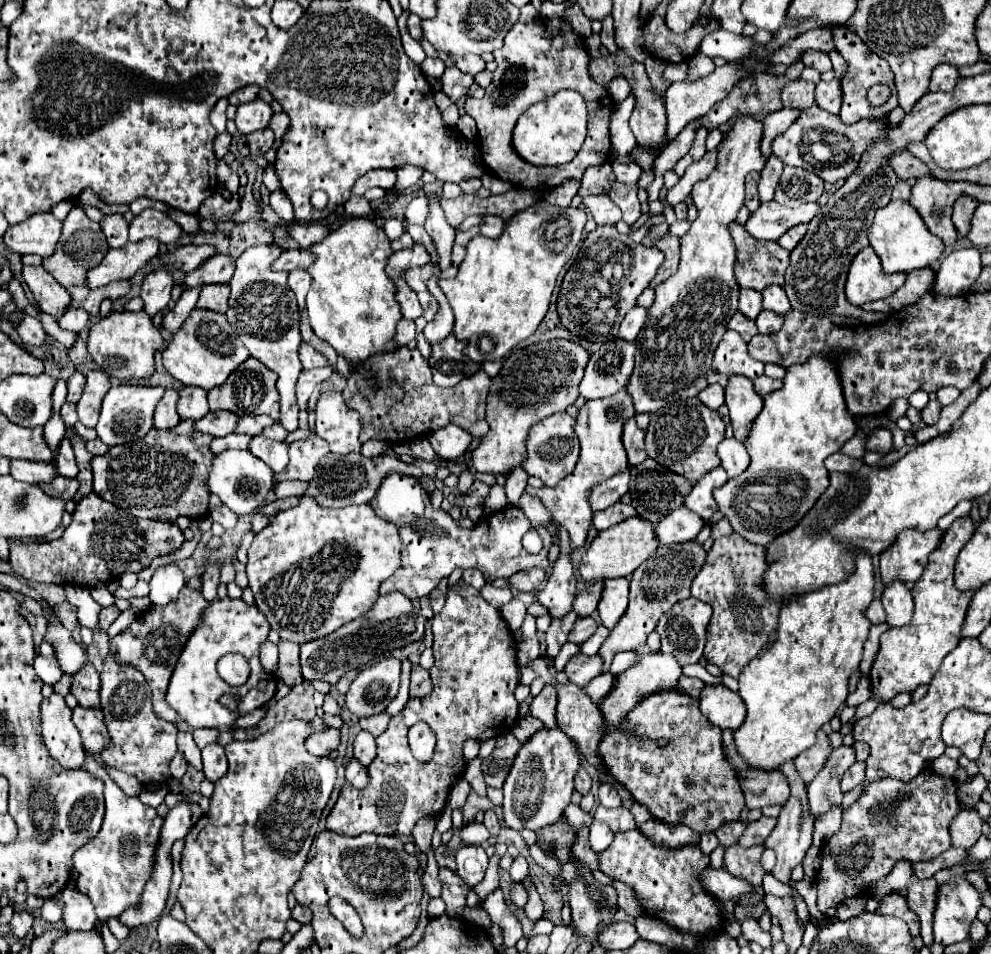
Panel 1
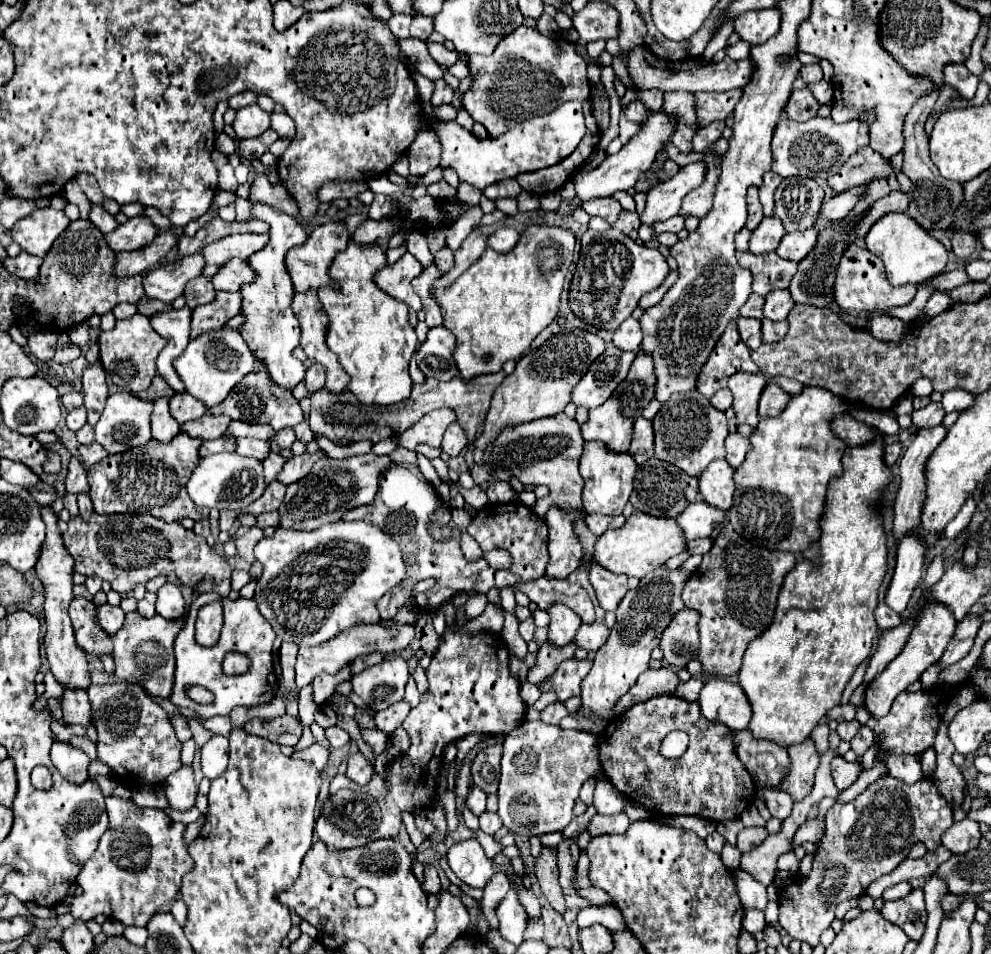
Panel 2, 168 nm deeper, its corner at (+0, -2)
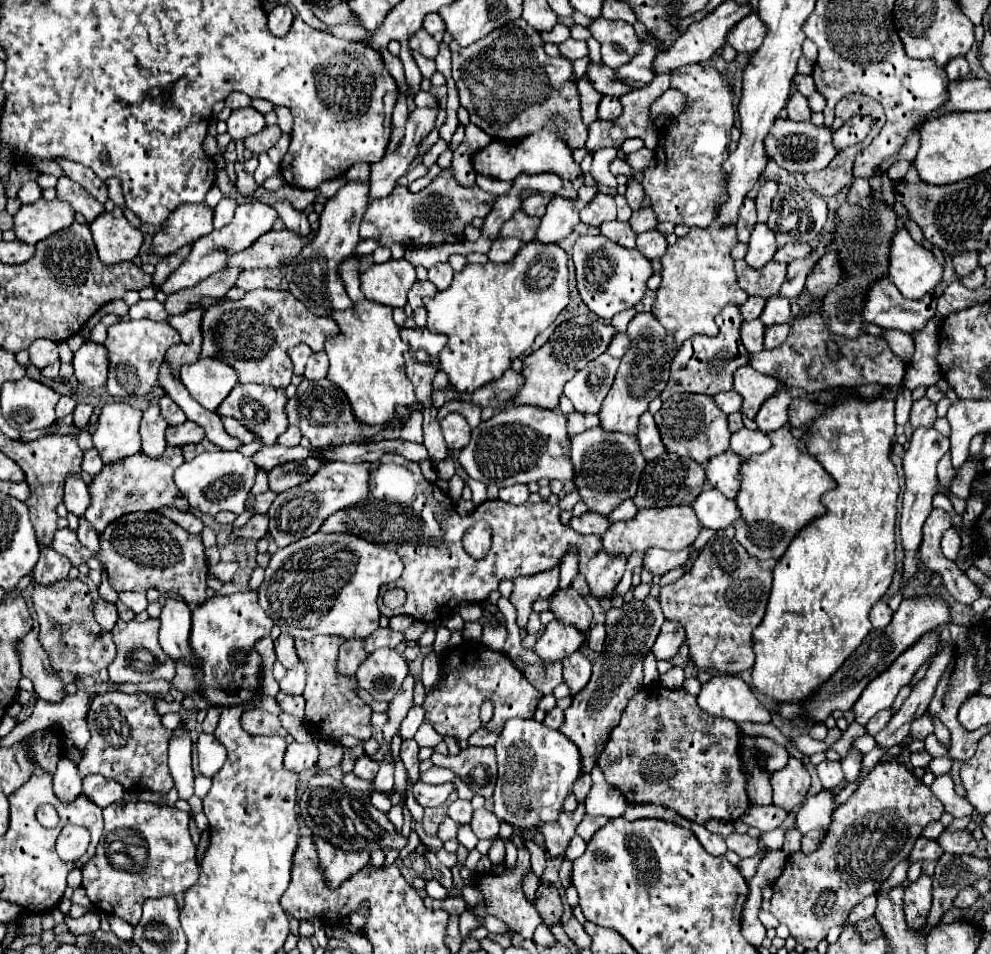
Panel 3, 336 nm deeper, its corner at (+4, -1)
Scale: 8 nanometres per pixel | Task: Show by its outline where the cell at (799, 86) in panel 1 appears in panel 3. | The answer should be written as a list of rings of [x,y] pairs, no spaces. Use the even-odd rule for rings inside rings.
[[[798,91],[790,95],[788,105],[786,105],[786,113],[792,121],[808,121],[812,115],[812,111],[808,107],[808,99],[804,95],[800,95]]]

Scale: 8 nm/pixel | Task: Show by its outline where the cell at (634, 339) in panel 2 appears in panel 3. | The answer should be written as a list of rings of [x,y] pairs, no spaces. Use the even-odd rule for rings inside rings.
[[[616,333],[614,337],[612,337],[612,341],[610,341],[610,345],[608,345],[608,353],[612,355],[612,357],[622,357],[626,351],[628,351],[628,347],[630,347],[630,337],[628,337],[628,333]]]

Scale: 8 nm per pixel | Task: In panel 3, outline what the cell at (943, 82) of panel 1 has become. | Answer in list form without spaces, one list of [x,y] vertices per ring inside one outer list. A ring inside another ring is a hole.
[[[956,57],[952,59],[946,67],[944,67],[946,75],[950,81],[960,81],[960,79],[966,79],[970,75],[970,67],[968,67],[968,61],[964,57]]]

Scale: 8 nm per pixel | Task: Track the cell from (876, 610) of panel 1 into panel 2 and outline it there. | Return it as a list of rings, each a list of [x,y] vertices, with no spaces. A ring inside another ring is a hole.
[[[880,602],[878,608],[876,608],[876,622],[878,622],[878,628],[880,630],[890,630],[890,628],[898,626],[902,620],[900,620],[900,614],[898,612],[894,612],[884,602]]]

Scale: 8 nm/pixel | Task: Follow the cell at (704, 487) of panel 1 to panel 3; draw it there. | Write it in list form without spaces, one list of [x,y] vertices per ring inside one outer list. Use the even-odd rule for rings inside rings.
[[[724,451],[722,455],[716,455],[706,465],[706,477],[708,487],[718,489],[728,499],[734,499],[738,493],[738,469],[740,469],[740,457],[736,457],[730,451]]]

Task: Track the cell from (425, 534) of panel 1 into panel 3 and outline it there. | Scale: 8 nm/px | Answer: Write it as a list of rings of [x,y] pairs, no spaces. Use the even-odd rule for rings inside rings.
[[[388,453],[372,463],[368,499],[360,505],[352,505],[352,509],[334,513],[324,521],[320,531],[354,533],[362,539],[394,549],[404,561],[404,573],[392,585],[384,585],[380,589],[378,609],[386,617],[404,613],[418,621],[424,619],[424,623],[446,619],[460,603],[486,601],[504,579],[516,579],[520,575],[532,575],[556,567],[570,545],[578,545],[580,573],[586,577],[596,599],[612,593],[626,571],[626,559],[608,557],[600,545],[600,537],[580,535],[564,527],[558,519],[558,505],[484,501],[474,509],[474,513],[462,517],[456,513],[454,501],[436,483],[424,479],[418,463],[396,453]],[[476,521],[486,521],[492,531],[492,547],[482,559],[470,557],[462,547],[464,531]],[[392,587],[402,587],[408,593],[406,603],[396,611],[390,611],[382,603],[382,595]]]

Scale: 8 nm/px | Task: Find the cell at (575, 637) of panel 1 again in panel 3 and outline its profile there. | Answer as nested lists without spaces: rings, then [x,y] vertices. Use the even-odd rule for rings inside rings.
[[[594,625],[586,631],[586,641],[588,641],[588,647],[592,651],[600,651],[602,645],[604,645],[604,637],[606,637],[606,629],[604,625]]]

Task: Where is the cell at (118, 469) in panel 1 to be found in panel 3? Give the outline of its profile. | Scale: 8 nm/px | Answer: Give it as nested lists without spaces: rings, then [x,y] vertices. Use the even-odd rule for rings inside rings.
[[[166,447],[164,455],[156,459],[148,457],[146,453],[136,453],[122,461],[104,465],[102,471],[94,475],[92,483],[88,485],[92,505],[86,509],[84,517],[100,533],[116,517],[122,517],[124,513],[132,513],[132,511],[158,511],[162,507],[174,507],[182,513],[190,511],[186,497],[176,489],[172,479],[176,467],[182,463],[184,463],[182,447]]]

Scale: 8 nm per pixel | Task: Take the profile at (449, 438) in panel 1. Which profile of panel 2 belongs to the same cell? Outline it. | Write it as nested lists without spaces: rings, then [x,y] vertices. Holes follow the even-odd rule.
[[[452,422],[444,434],[444,440],[442,440],[442,450],[448,454],[448,456],[458,456],[468,444],[468,438],[466,438],[466,432],[460,428],[458,422]]]

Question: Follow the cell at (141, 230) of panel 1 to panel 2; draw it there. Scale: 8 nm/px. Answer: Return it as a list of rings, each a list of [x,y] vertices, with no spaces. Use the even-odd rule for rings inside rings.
[[[136,216],[130,218],[126,224],[120,224],[112,234],[106,234],[106,244],[114,252],[124,252],[124,250],[138,250],[154,240],[158,234],[156,226],[150,222],[146,216]]]

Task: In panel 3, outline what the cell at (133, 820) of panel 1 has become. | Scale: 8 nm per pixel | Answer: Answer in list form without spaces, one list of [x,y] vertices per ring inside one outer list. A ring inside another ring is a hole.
[[[116,801],[104,807],[104,833],[96,855],[82,867],[82,887],[90,903],[108,915],[136,925],[142,903],[154,897],[180,897],[198,881],[196,847],[188,833],[190,815],[144,801]]]

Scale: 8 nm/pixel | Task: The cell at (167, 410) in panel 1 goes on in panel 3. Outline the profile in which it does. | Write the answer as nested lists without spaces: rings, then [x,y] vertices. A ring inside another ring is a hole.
[[[152,405],[144,411],[142,423],[140,423],[140,435],[142,435],[142,451],[150,457],[160,457],[166,449],[166,427],[168,423],[160,415],[160,407]]]

